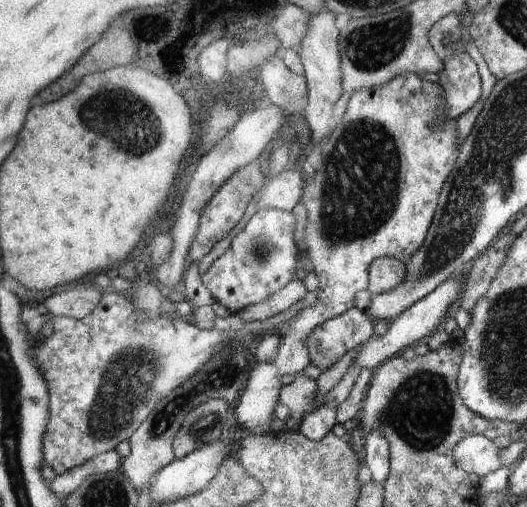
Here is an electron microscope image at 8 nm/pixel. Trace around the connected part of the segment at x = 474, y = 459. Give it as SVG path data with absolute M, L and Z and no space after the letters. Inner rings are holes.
M482 435L464 436L452 449L452 462L466 473L484 476L502 467L498 448Z

